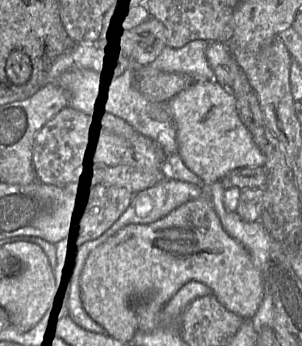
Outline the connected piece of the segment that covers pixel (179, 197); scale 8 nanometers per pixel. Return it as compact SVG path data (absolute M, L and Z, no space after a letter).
M174 178L164 179L136 193L128 209L108 230L108 236L129 224L147 224L161 219L180 205L198 198L200 186Z

